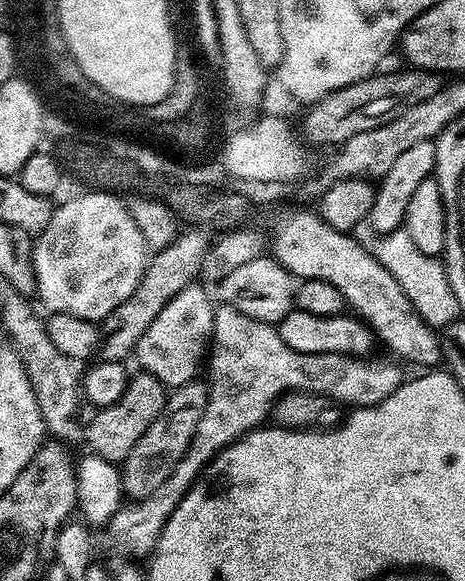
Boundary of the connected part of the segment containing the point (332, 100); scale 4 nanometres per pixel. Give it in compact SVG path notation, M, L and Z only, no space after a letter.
M402 67L399 73L375 72L362 81L332 91L327 97L313 102L307 108L310 110L302 117L301 136L310 145L340 147L352 139L352 135L360 131L372 131L372 127L380 127L384 123L392 123L392 119L396 119L396 115L404 115L408 107L416 107L416 103L424 103L424 99L432 99L432 95L436 95L443 84L443 78L439 74L430 73L426 69Z

